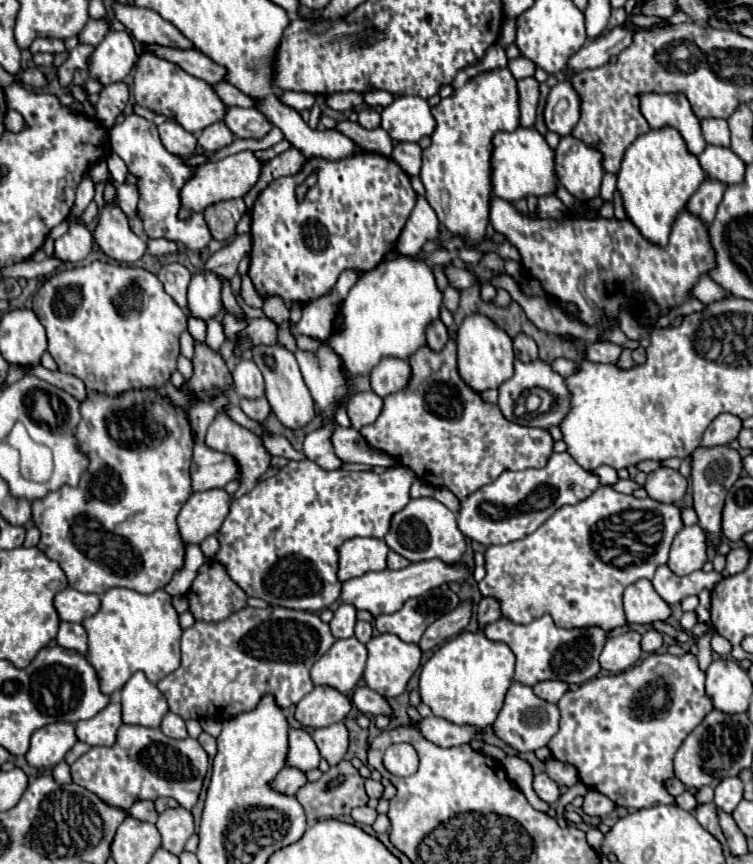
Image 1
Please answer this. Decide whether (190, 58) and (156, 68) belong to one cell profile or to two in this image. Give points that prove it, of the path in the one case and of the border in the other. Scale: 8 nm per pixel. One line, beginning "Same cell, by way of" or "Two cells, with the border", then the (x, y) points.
Two cells, with the border (144, 53), (153, 54), (155, 58), (165, 59), (165, 62), (173, 63), (173, 66), (178, 66), (181, 70), (186, 71), (186, 73), (197, 77)

